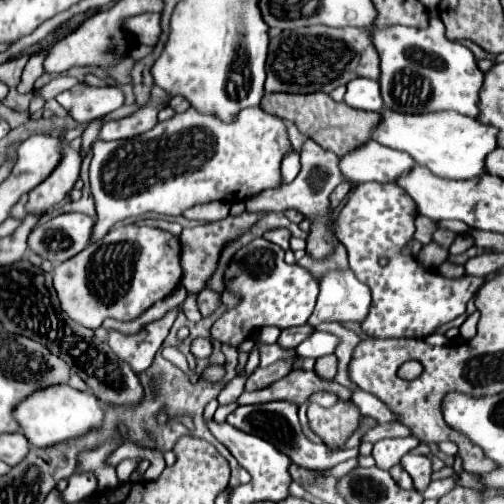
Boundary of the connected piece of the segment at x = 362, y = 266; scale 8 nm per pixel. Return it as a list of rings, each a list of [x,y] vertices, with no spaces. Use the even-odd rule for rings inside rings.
[[[363,183],[357,187],[357,191],[351,191],[347,203],[341,207],[341,211],[335,219],[333,231],[335,231],[335,237],[345,245],[345,249],[349,253],[349,267],[353,269],[353,273],[357,275],[359,281],[369,285],[371,295],[373,295],[369,315],[361,323],[361,329],[371,337],[381,337],[381,339],[383,337],[385,339],[387,337],[417,337],[417,339],[423,339],[423,337],[431,335],[439,325],[449,323],[455,317],[459,317],[461,313],[465,313],[467,301],[485,283],[483,277],[473,277],[473,275],[463,275],[457,279],[443,277],[435,267],[425,267],[415,257],[403,255],[405,245],[413,239],[413,233],[415,233],[415,225],[413,225],[415,217],[417,217],[417,205],[405,191],[401,191],[401,187],[397,183]],[[381,257],[385,257],[389,261],[385,267],[377,265],[377,261]]]

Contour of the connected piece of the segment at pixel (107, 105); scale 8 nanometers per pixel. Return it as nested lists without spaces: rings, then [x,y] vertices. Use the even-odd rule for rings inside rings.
[[[77,83],[75,87],[59,93],[55,99],[75,121],[85,123],[117,111],[125,103],[125,93],[119,87],[91,87]]]

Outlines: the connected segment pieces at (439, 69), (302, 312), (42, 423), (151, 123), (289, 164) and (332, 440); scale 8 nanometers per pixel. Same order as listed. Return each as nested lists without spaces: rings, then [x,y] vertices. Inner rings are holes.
[[[431,21],[431,25],[421,31],[421,29],[413,29],[413,27],[387,27],[381,31],[373,33],[373,45],[377,47],[379,55],[381,55],[381,95],[385,101],[385,107],[397,113],[433,113],[433,111],[457,111],[461,115],[469,115],[469,117],[479,117],[479,91],[483,87],[485,75],[483,71],[477,67],[477,61],[471,53],[471,49],[467,49],[461,43],[449,41],[445,37],[445,27],[439,21]]]
[[[259,237],[253,239],[251,243],[243,245],[235,257],[231,259],[231,263],[227,265],[225,273],[223,273],[223,285],[227,291],[231,291],[239,303],[231,309],[227,309],[211,327],[211,337],[239,347],[243,341],[247,341],[253,333],[257,333],[263,327],[295,327],[295,325],[305,325],[307,319],[311,317],[313,309],[315,309],[315,301],[317,301],[317,291],[319,291],[319,283],[313,279],[313,275],[293,263],[285,263],[283,259],[285,251],[275,245],[269,243],[267,239]]]
[[[65,385],[65,387],[47,387],[45,391],[37,391],[37,395],[31,395],[29,399],[25,399],[25,403],[21,403],[21,407],[17,407],[17,411],[13,411],[13,417],[17,419],[17,423],[21,423],[21,431],[25,433],[29,443],[33,447],[45,449],[87,435],[89,431],[101,429],[105,411],[101,407],[101,401],[93,393],[89,391],[81,393]]]
[[[149,101],[141,111],[119,119],[119,121],[107,121],[101,125],[99,129],[99,139],[103,141],[115,141],[115,139],[131,139],[137,137],[149,129],[153,129],[157,125],[157,111],[159,111],[159,103],[157,101]]]
[[[289,151],[281,161],[281,183],[287,185],[299,173],[299,151]]]
[[[337,400],[331,408],[309,405],[307,409],[307,419],[311,429],[323,441],[327,441],[329,447],[339,447],[339,449],[355,433],[360,417],[359,408],[343,400]]]

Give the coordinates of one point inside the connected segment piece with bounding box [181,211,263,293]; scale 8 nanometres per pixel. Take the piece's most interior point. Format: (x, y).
(200, 246)

